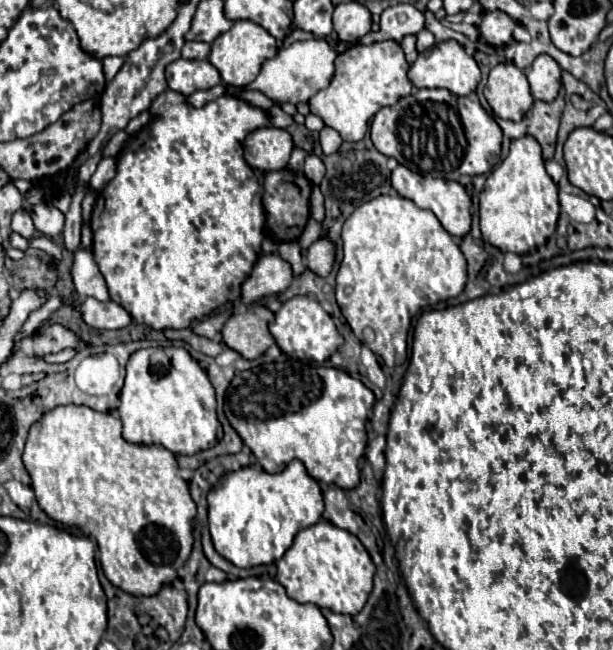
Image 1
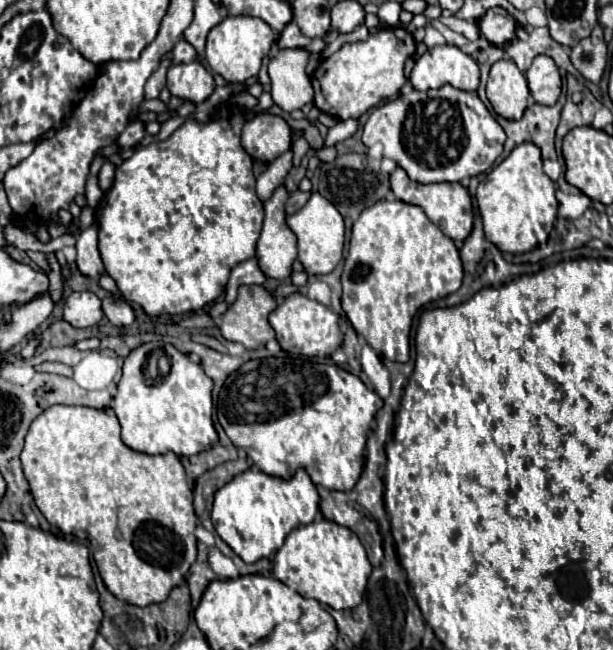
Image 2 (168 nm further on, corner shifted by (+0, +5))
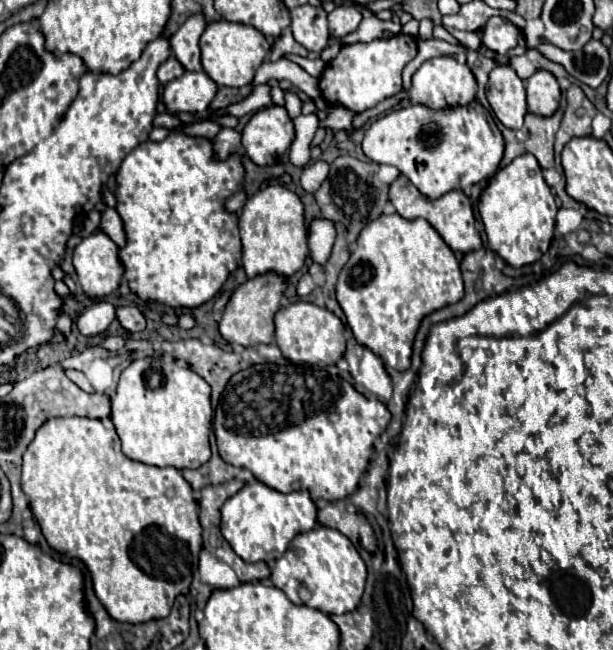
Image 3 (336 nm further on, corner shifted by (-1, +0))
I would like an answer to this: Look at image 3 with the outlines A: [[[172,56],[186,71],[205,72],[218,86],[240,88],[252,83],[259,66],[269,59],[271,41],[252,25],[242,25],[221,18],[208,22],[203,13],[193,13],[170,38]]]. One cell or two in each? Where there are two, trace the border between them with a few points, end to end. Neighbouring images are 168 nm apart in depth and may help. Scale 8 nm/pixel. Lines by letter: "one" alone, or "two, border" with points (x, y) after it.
A: two, border (208, 22), (198, 42), (202, 70)

